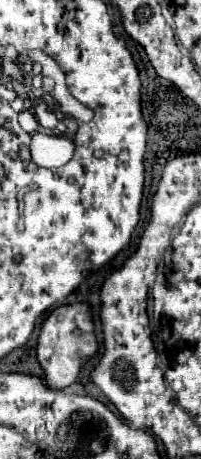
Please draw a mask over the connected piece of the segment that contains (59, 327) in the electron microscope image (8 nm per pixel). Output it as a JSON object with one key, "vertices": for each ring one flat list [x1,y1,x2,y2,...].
{"vertices":[[87,302,67,304,55,308,49,318,41,326,39,344,37,344,37,358,45,370,45,380,51,388,67,388,73,384,83,366,89,364,99,354,99,344,95,336,95,322,93,322,93,310]]}

